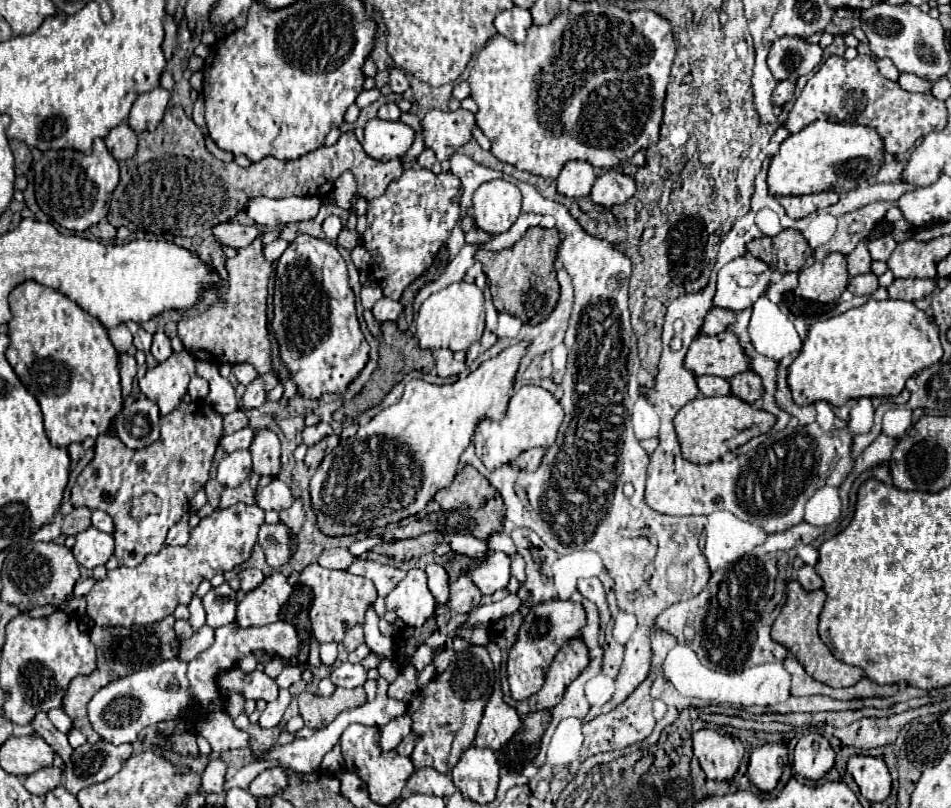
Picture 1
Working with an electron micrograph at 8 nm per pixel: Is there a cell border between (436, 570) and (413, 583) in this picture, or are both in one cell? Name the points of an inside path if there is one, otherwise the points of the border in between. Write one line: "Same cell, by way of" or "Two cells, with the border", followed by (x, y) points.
Two cells, with the border (424, 569), (428, 577), (429, 591), (431, 591), (433, 597), (435, 597), (436, 602), (438, 604)

